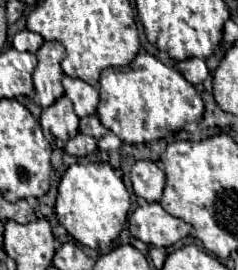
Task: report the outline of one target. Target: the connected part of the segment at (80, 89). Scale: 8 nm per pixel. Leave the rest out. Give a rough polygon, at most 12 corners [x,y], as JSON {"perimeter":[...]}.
{"perimeter":[[63,77],[65,95],[79,117],[97,113],[97,87]]}

